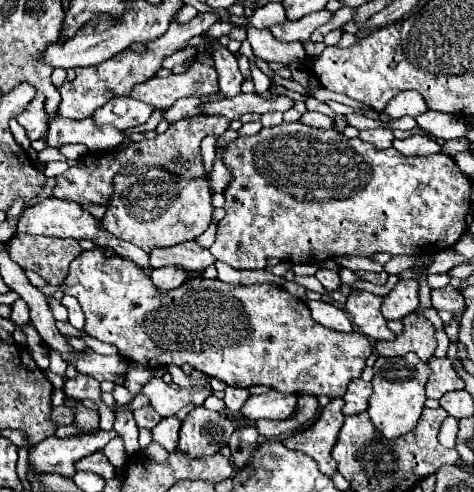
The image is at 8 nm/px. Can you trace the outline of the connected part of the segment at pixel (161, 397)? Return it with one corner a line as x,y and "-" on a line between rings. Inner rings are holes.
152,378
148,384
142,386
142,394
150,400
150,406
162,418
166,418
166,416
174,416
180,408
184,408
190,402
194,402
196,406
200,406
206,400
208,390
172,388
166,382
162,382
160,378

